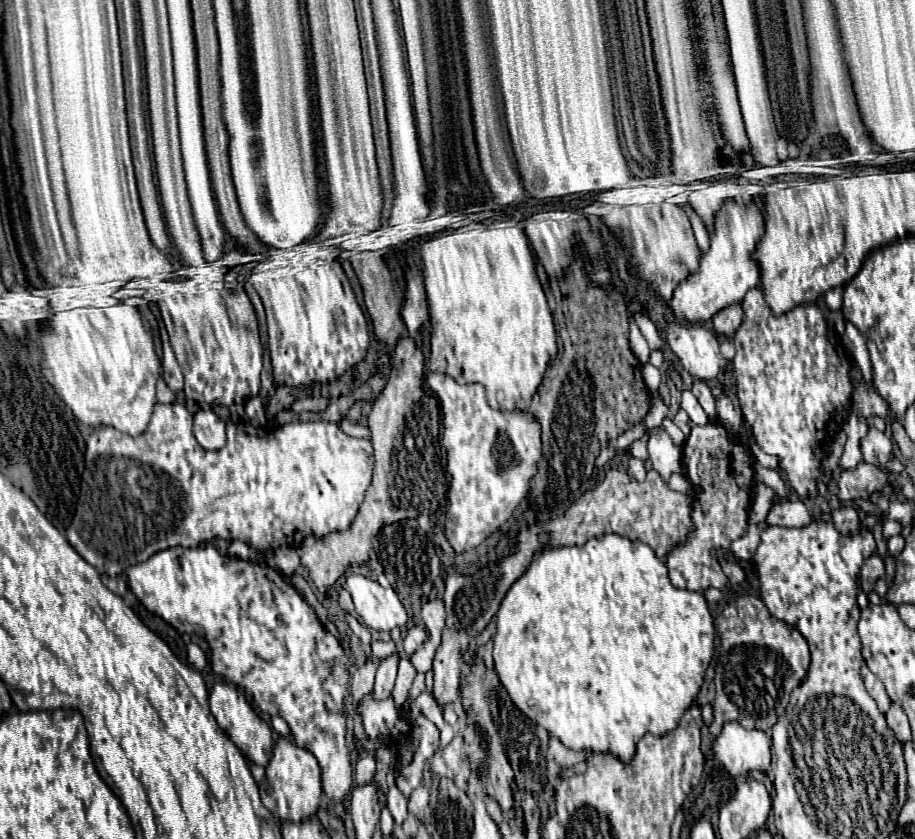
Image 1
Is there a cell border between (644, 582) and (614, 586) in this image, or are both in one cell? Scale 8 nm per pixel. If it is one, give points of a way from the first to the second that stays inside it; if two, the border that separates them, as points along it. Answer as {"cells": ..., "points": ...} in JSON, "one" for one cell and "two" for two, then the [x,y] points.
{"cells":"one","points":[[629,587]]}

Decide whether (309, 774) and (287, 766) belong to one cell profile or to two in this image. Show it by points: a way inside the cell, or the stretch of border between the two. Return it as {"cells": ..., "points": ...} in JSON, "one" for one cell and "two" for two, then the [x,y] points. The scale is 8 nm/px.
{"cells":"one","points":[[302,767],[290,759]]}

